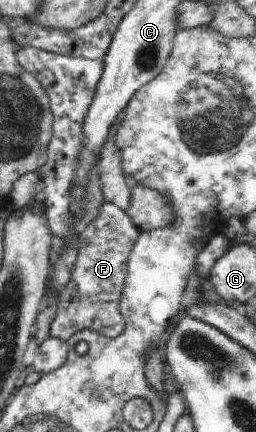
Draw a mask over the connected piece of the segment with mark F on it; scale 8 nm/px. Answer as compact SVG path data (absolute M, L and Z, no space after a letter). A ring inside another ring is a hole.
M103 202L97 216L78 233L78 255L70 281L58 295L55 318L49 335L68 341L80 330L92 330L115 338L125 330L122 290L127 276L127 261L141 232L128 214L112 202Z

